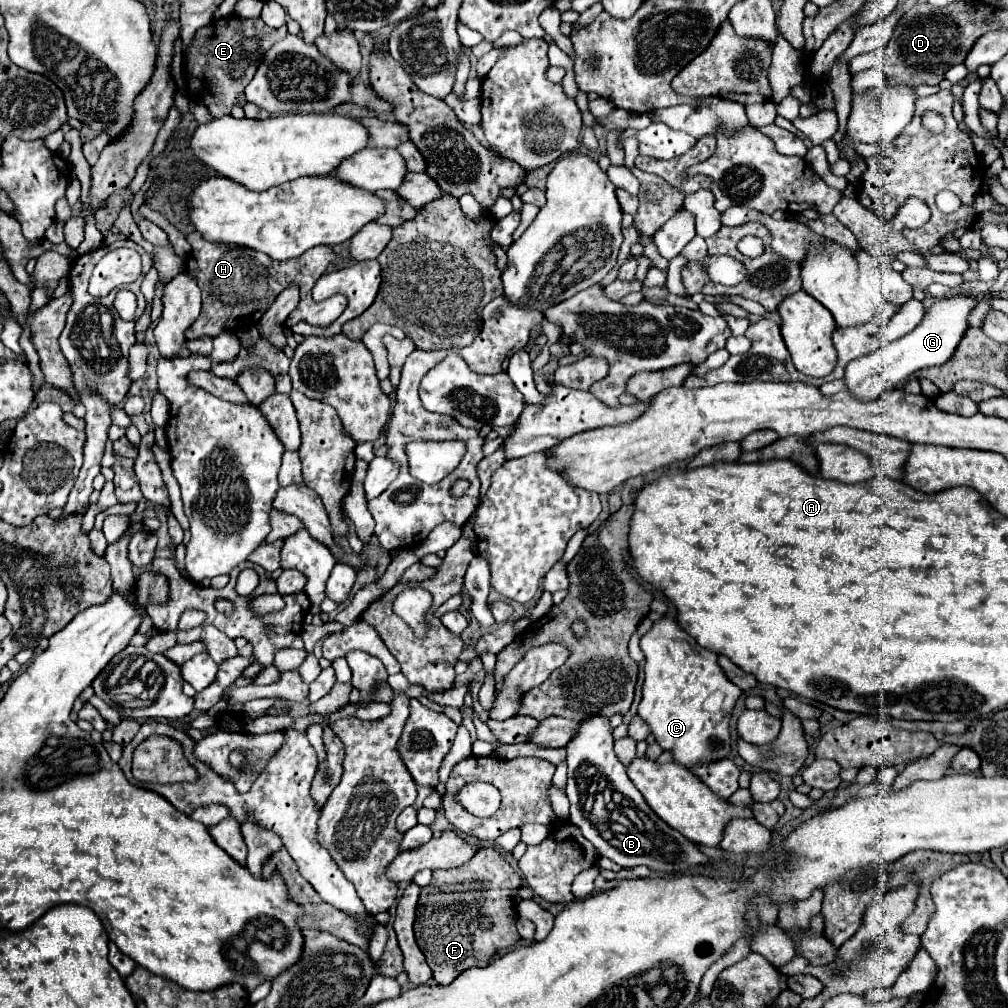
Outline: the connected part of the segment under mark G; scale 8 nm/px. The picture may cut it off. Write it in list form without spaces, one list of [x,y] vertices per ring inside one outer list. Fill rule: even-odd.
[[[964,293],[950,299],[936,301],[926,311],[922,323],[914,331],[848,363],[844,373],[844,383],[848,393],[852,393],[860,401],[872,401],[872,399],[878,399],[884,391],[894,389],[900,381],[906,381],[914,371],[948,361],[958,341],[962,339],[964,331],[968,329],[966,319],[968,319],[968,313],[974,309],[974,305],[976,305],[976,299]]]

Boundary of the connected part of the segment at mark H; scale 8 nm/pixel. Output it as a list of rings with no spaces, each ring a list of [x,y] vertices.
[[[190,233],[186,239],[192,245],[192,253],[186,261],[186,273],[196,277],[196,283],[202,289],[202,313],[188,329],[188,339],[198,339],[204,335],[216,337],[226,329],[238,331],[242,327],[256,325],[278,293],[292,283],[300,285],[300,301],[302,297],[311,297],[312,287],[336,259],[332,247],[312,247],[312,251],[306,251],[296,259],[274,261],[254,249],[208,243],[198,233]]]

